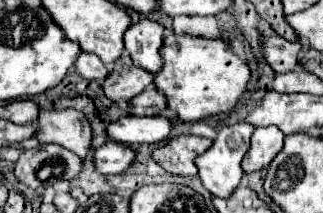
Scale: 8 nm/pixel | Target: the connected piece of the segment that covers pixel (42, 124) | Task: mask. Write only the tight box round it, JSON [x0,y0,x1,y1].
[36,110,92,158]

